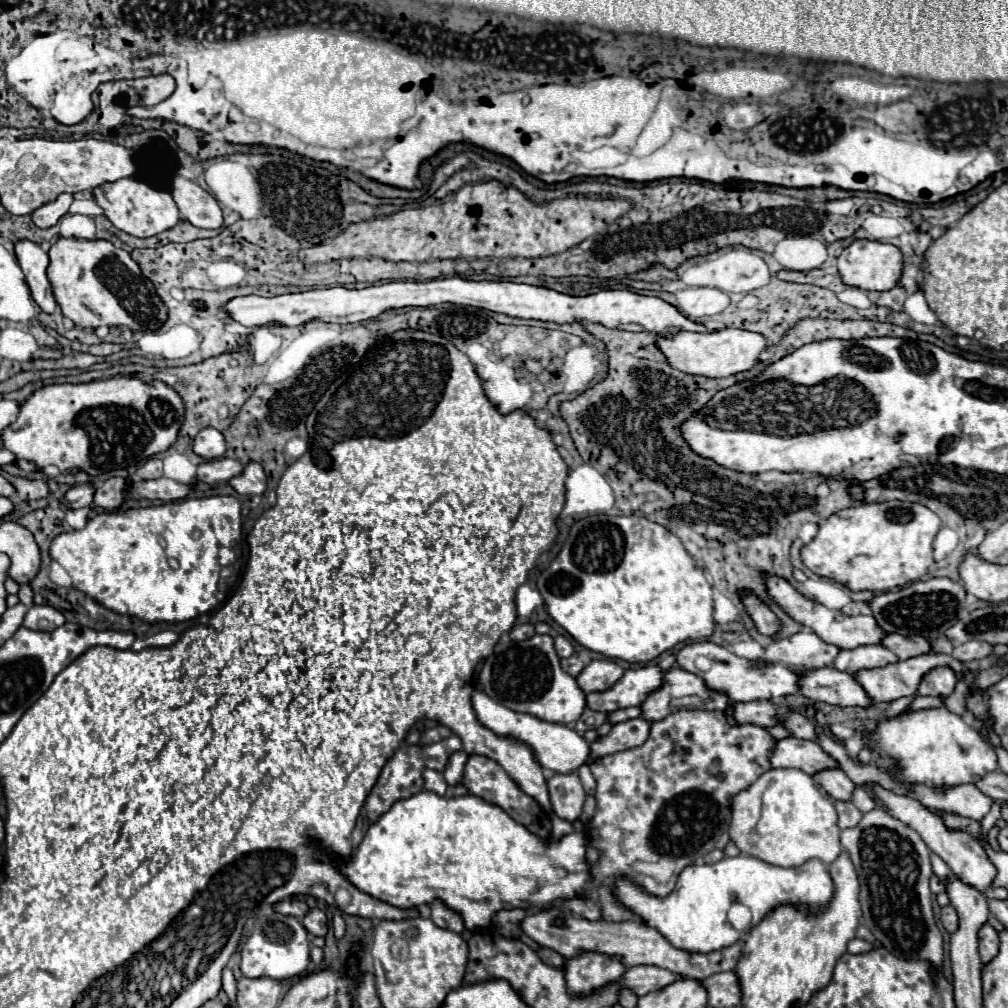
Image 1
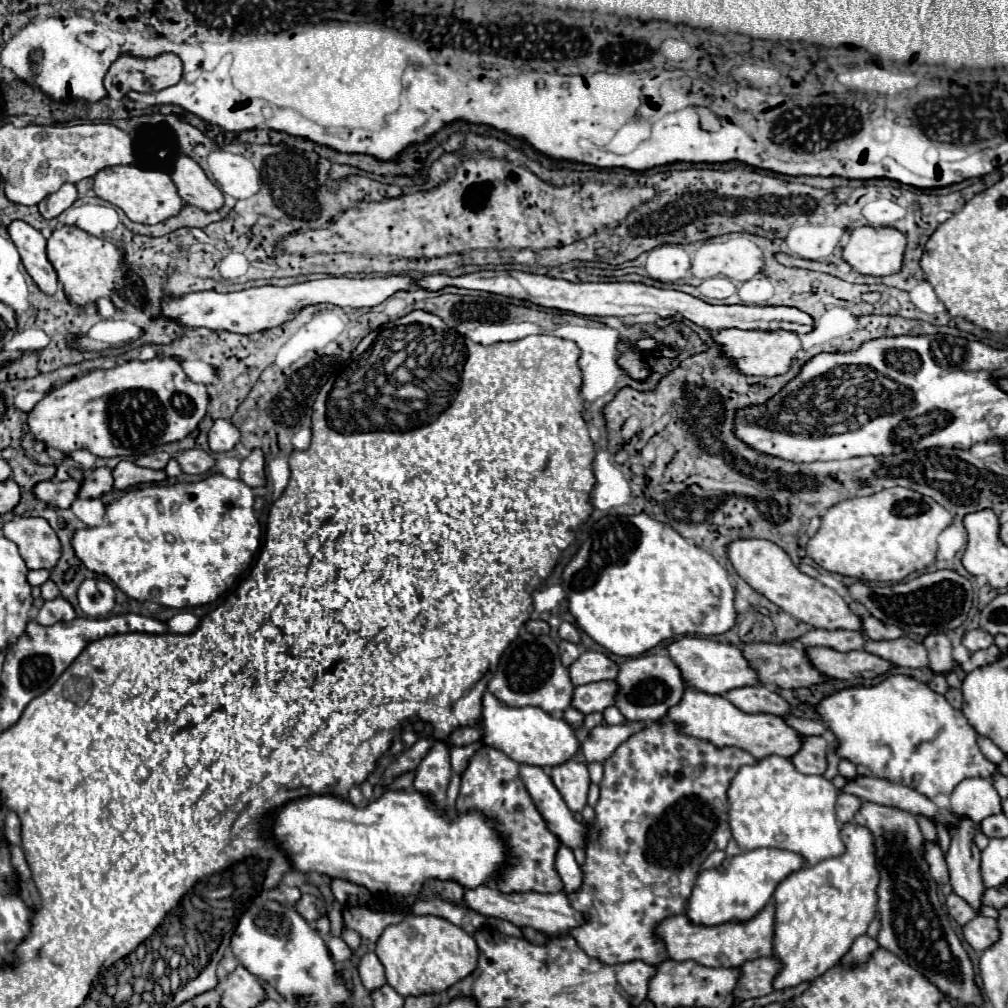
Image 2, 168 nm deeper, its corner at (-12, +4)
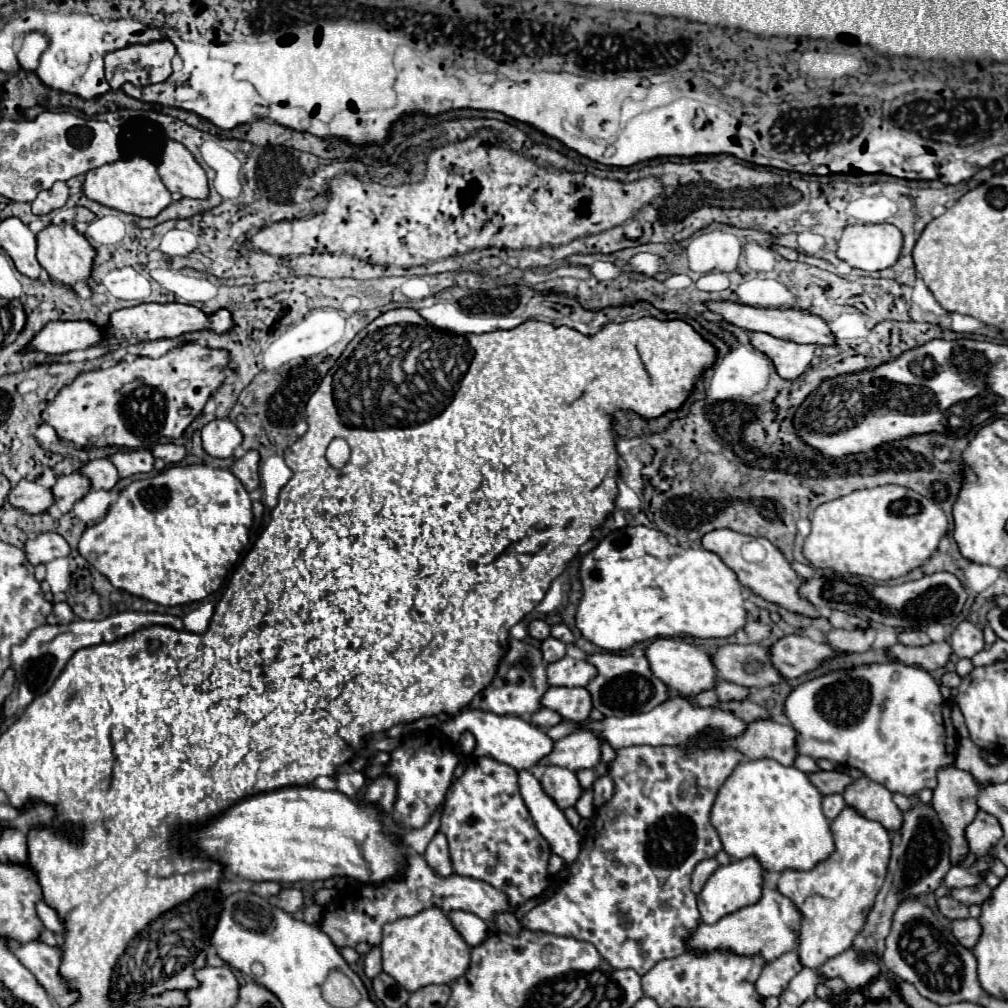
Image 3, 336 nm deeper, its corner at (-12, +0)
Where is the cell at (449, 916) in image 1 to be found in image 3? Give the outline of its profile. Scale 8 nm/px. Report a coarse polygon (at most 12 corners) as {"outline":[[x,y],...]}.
{"outline":[[441,832],[429,842],[425,860],[437,876],[455,874],[447,848]]}

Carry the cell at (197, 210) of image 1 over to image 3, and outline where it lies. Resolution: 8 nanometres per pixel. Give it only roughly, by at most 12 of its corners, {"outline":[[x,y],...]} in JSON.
{"outline":[[175,140],[159,176],[175,198],[205,200],[205,170]]}

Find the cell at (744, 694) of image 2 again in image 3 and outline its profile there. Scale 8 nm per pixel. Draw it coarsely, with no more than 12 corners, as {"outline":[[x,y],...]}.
{"outline":[[719,680],[715,694],[723,702],[747,700],[749,690]]}

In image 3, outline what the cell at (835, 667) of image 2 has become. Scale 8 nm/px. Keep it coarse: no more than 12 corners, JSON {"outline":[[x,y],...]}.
{"outline":[[801,634],[771,646],[785,678],[813,672],[839,652]]}

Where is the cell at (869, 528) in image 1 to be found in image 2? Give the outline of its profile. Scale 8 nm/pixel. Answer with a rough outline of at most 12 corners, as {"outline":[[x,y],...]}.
{"outline":[[887,488],[821,516],[807,556],[875,582],[925,570],[953,516]]}

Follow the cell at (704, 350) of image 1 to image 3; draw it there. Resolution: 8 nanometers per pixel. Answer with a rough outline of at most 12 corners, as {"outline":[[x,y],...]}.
{"outline":[[753,332],[753,348],[771,358],[785,380],[811,366],[813,344]]}

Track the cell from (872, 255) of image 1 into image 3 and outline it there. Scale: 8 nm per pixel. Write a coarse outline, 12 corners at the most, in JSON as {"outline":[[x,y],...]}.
{"outline":[[893,224],[843,230],[837,258],[877,272],[903,248]]}

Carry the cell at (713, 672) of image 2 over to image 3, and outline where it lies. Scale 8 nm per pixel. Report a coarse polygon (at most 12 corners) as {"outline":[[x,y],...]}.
{"outline":[[679,638],[647,648],[651,672],[683,696],[715,690],[705,650]]}

